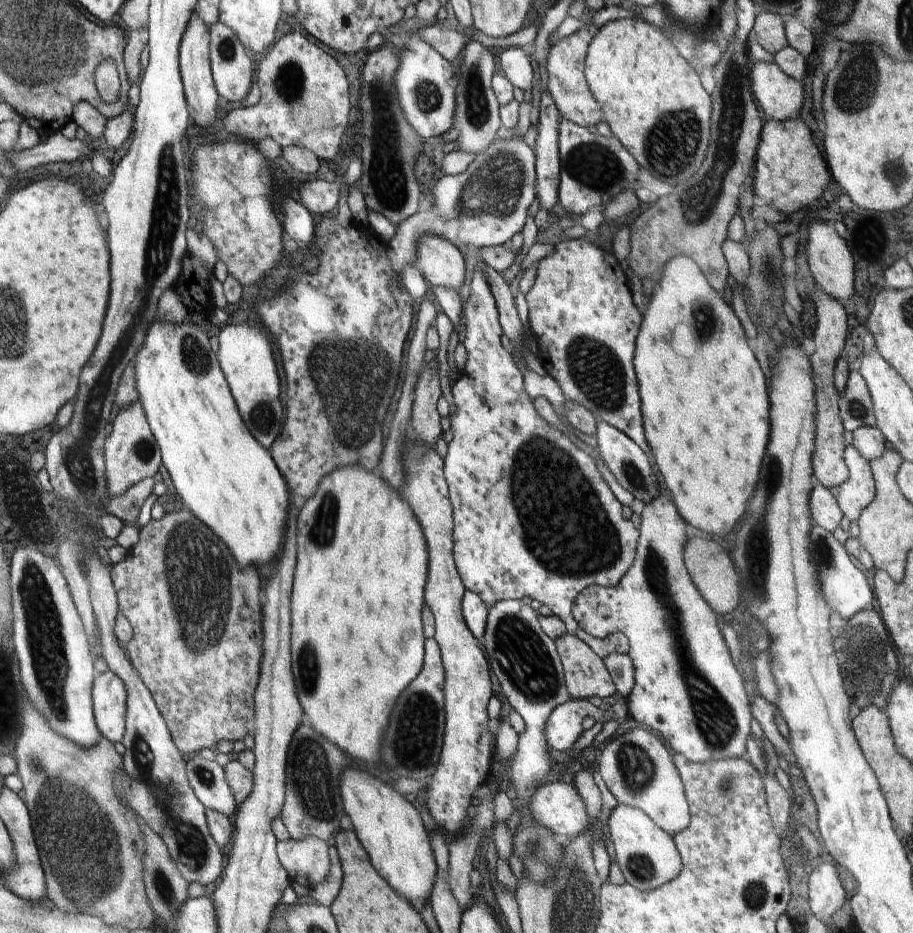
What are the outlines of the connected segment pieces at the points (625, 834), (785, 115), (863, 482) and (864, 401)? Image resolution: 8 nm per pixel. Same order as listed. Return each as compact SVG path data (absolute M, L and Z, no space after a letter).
M617 806L609 816L609 832L615 848L615 860L625 878L625 884L633 886L639 892L659 890L663 884L669 884L681 874L681 856L673 844L673 836L653 824L641 810Z
M751 62L751 94L761 114L785 122L801 108L803 84L781 72L777 64Z
M845 446L843 462L849 470L849 480L837 486L837 506L851 524L855 524L861 512L875 498L875 480L869 468L869 462L855 450L855 446Z
M849 372L847 386L839 396L839 418L843 422L843 428L849 432L863 426L877 426L873 402L867 384L859 372Z

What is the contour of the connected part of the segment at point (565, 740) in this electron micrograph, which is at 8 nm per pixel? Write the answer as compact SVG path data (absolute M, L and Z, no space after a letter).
M589 700L565 702L549 714L543 724L543 738L549 748L563 752L573 746L573 742L583 732L583 718L587 718L593 704Z

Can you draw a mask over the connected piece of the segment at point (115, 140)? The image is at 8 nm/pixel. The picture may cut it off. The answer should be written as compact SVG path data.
M141 74L135 78L133 84L129 84L129 90L127 90L129 108L123 114L119 114L117 118L107 120L103 126L103 140L113 150L117 150L129 138L129 134L133 134L133 114L135 114L135 108L139 102L139 78L141 78Z

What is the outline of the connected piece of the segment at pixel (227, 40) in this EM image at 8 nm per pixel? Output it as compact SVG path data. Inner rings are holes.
M211 24L209 26L209 64L211 64L211 76L213 86L221 98L227 102L243 102L247 98L251 80L253 80L253 68L251 60L243 52L243 44L237 40L237 36L227 28L225 24Z

